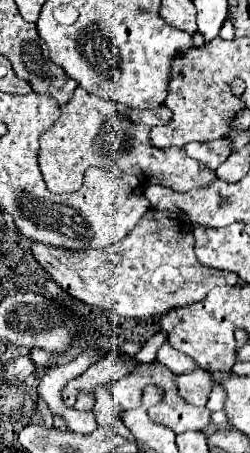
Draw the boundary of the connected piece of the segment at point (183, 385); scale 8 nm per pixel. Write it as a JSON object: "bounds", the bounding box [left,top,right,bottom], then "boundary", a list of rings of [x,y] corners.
{"bounds":[175,368,213,406],"boundary":[[[197,368],[195,372],[181,374],[175,378],[179,386],[179,394],[190,404],[205,406],[213,388],[213,376],[207,370]]]}

